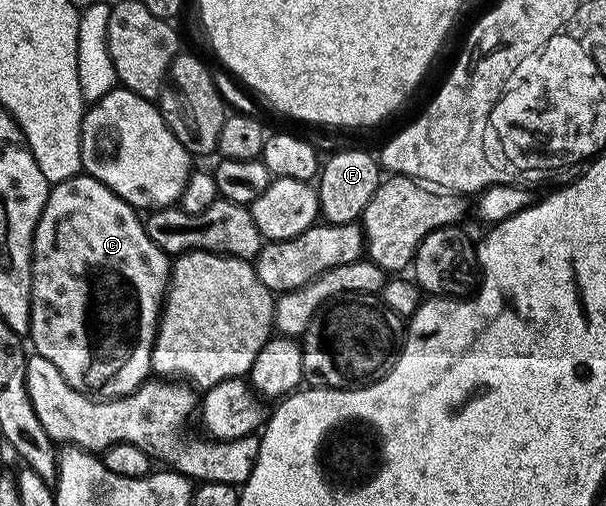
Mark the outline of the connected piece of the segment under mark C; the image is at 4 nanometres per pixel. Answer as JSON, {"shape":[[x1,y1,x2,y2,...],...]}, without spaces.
{"shape":[[80,173,65,181,54,184,48,190,45,209,35,226,35,236,31,242,31,329,29,343,33,346,34,354,45,357,57,365,61,377,73,385,73,389,84,393,98,393,108,399,118,399,133,393,152,374,151,350,155,344,155,331,159,327,161,304,167,293,167,285,171,281,172,260,166,251,162,251,149,237,147,224,141,218,140,212,125,202,113,189,109,189,93,176]]}

